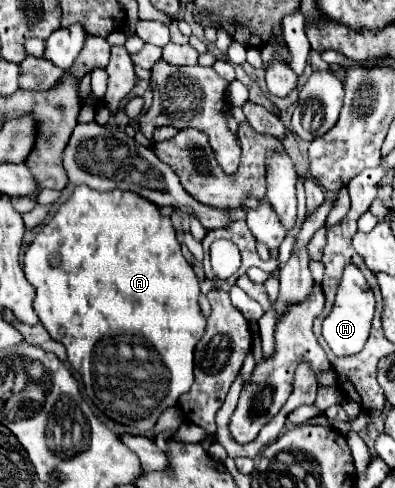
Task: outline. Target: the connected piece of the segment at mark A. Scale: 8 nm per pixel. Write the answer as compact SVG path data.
M76 186L72 196L60 204L60 210L56 216L36 232L34 240L26 246L24 254L24 274L26 280L34 286L36 298L34 298L34 310L40 316L40 322L48 330L48 334L66 346L68 360L70 364L82 374L84 380L84 390L86 396L112 420L132 428L138 434L146 434L158 420L158 416L168 408L178 402L178 396L188 392L192 382L194 382L194 346L200 340L206 320L200 314L198 306L198 296L200 296L200 284L196 280L196 274L191 264L184 260L180 252L180 244L176 240L174 226L168 216L162 216L160 208L148 204L148 200L140 200L134 192L96 192L94 188L88 186Z

